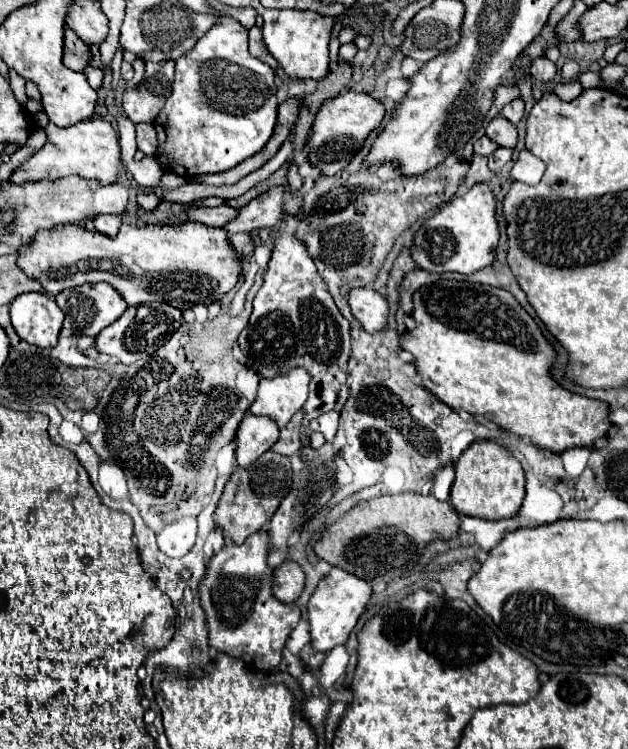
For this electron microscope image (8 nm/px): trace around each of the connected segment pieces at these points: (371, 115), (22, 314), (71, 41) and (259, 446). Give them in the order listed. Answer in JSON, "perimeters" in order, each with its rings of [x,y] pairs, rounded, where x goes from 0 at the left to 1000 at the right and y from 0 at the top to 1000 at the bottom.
{"perimeters":[[[[546,123],[537,131],[518,134],[492,176],[489,187],[492,219],[502,222],[511,230],[511,235],[530,235],[533,230],[556,219],[562,203],[568,203],[578,195],[581,184],[588,182],[591,174],[597,174],[607,166],[610,155],[613,155],[610,139],[604,134],[588,131],[584,126]]],[[[65,390],[27,395],[14,409],[14,422],[33,454],[62,465],[91,462],[100,417],[81,395]]],[[[104,37],[104,48],[100,48],[100,56],[104,56],[104,67],[100,67],[100,85],[119,96],[132,96],[132,91],[145,83],[145,69],[142,69],[142,61],[113,40],[113,37]]],[[[390,553],[377,579],[374,579],[374,611],[384,625],[400,622],[416,606],[422,606],[444,585],[444,571],[438,561],[422,555]]]]}

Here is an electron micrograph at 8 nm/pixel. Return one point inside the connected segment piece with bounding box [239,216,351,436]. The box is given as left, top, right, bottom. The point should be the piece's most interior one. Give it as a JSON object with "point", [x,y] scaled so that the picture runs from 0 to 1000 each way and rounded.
{"point":[470,430]}

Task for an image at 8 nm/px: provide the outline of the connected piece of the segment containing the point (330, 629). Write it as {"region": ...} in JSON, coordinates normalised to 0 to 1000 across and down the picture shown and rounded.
{"region":[[[527,758],[527,764],[505,780],[502,790],[489,806],[489,828],[492,828],[492,846],[495,862],[505,870],[524,870],[527,865],[549,860],[559,841],[565,838],[572,822],[581,817],[581,809],[591,798],[591,780],[553,766],[549,761]]]}

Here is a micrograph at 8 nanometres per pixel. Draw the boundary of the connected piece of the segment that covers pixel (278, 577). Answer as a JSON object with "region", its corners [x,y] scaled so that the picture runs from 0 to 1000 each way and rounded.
{"region":[[[451,750],[435,766],[435,796],[447,804],[470,804],[482,788],[486,766],[473,750]]]}

